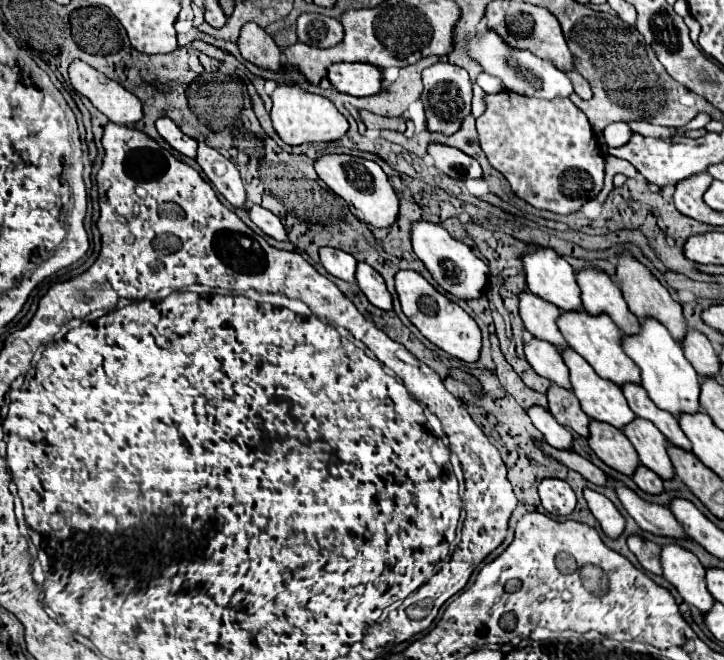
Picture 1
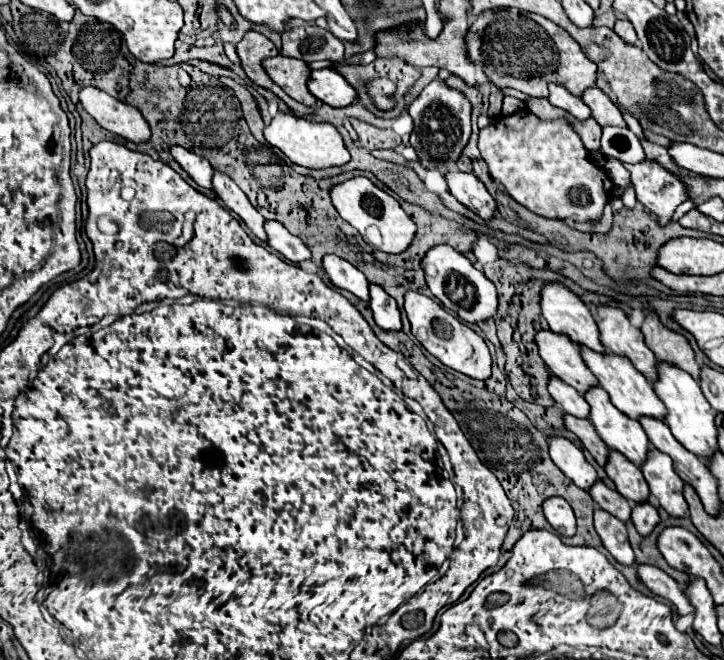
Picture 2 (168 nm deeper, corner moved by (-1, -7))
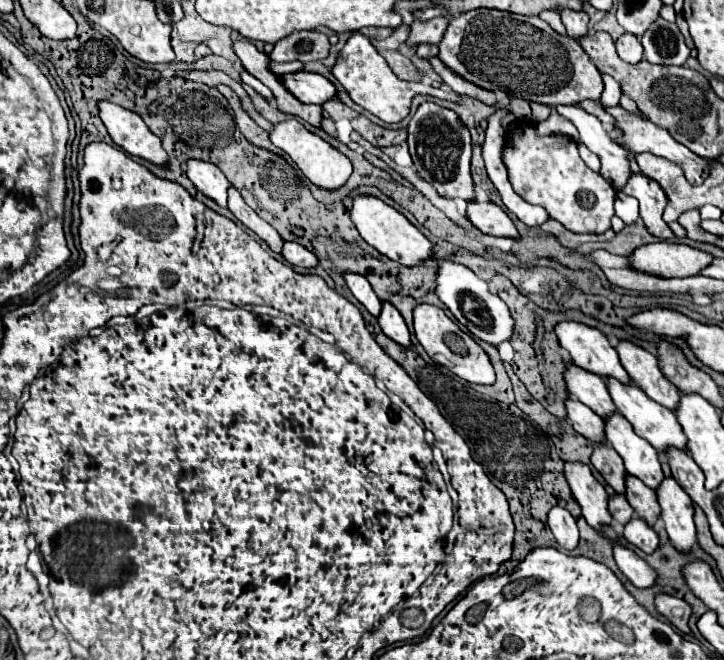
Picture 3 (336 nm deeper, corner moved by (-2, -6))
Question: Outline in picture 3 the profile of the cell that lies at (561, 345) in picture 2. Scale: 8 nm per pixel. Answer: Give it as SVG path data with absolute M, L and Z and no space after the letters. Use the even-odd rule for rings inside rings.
M568 365L566 383L572 399L578 399L586 407L590 407L602 419L610 419L616 413L616 405L612 403L606 383L598 375L590 375L576 365Z

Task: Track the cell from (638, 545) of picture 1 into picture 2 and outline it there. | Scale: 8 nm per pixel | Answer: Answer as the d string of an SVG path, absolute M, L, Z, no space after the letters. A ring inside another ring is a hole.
M635 564L637 574L641 578L641 582L657 596L663 596L667 600L671 600L677 608L679 614L689 614L693 610L693 606L689 604L689 600L685 598L681 586L661 568L651 566L651 564Z

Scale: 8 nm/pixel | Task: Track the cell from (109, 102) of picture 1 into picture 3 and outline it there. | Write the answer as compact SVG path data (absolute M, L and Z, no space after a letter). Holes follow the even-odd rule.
M100 101L100 119L106 125L112 141L128 155L146 159L154 165L168 165L168 155L160 139L146 127L142 117L116 103Z

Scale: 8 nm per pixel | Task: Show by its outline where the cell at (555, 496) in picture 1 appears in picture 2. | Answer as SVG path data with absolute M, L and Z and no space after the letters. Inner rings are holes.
M551 496L543 502L543 512L547 522L561 534L561 536L573 536L575 534L575 514L567 500L561 496Z

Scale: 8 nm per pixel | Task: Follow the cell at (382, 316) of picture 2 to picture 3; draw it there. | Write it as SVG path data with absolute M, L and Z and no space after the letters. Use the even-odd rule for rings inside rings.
M382 303L382 313L378 317L378 323L382 327L382 331L392 339L396 341L398 345L402 347L412 347L412 341L410 341L410 331L402 319L402 315L398 313L398 309L390 303Z

